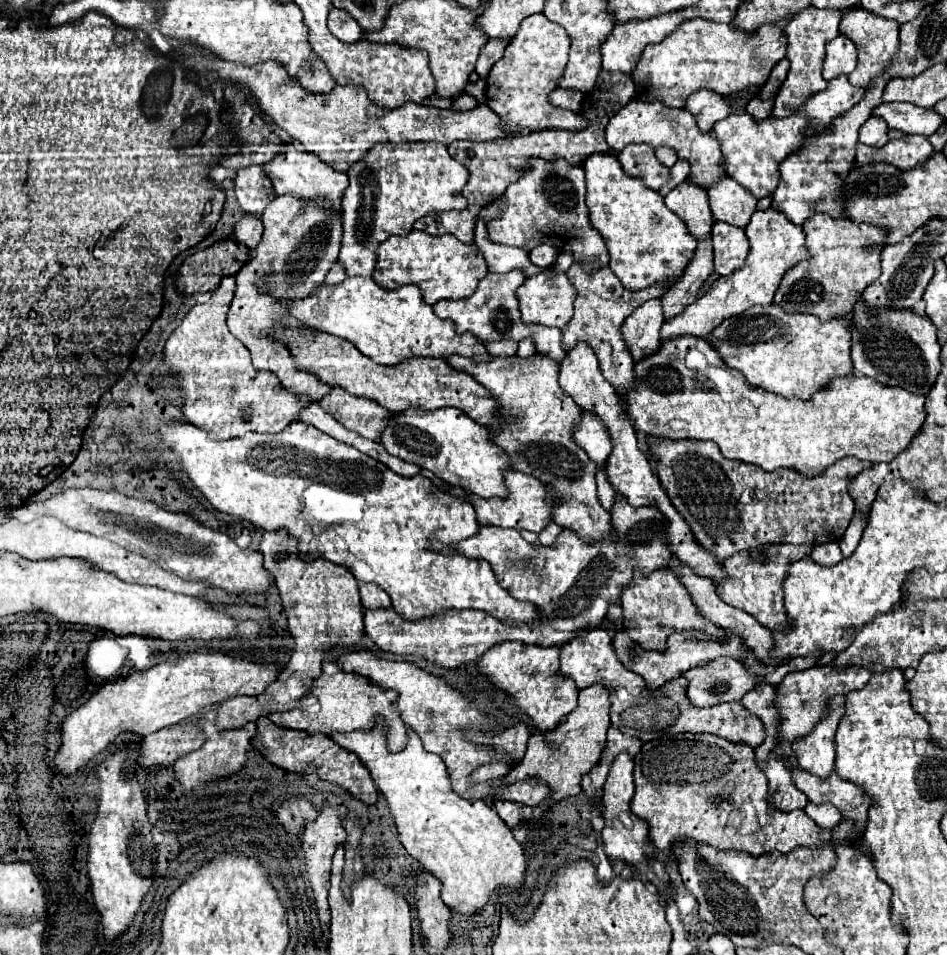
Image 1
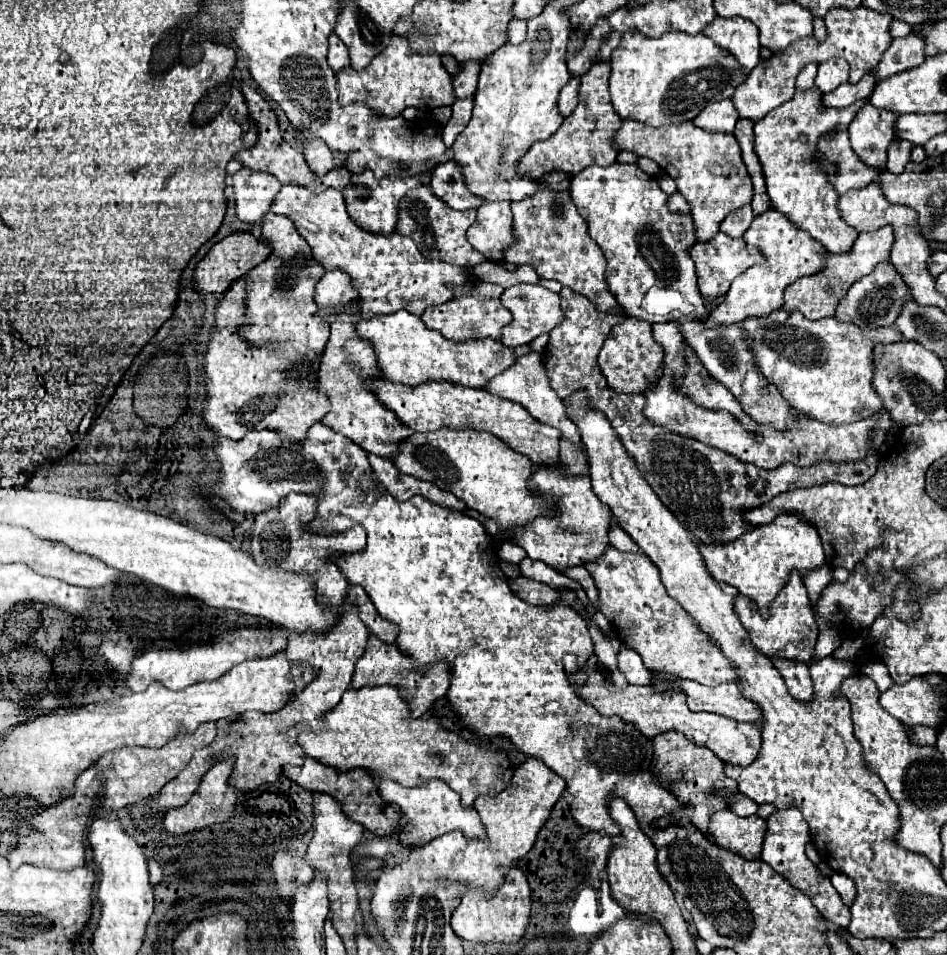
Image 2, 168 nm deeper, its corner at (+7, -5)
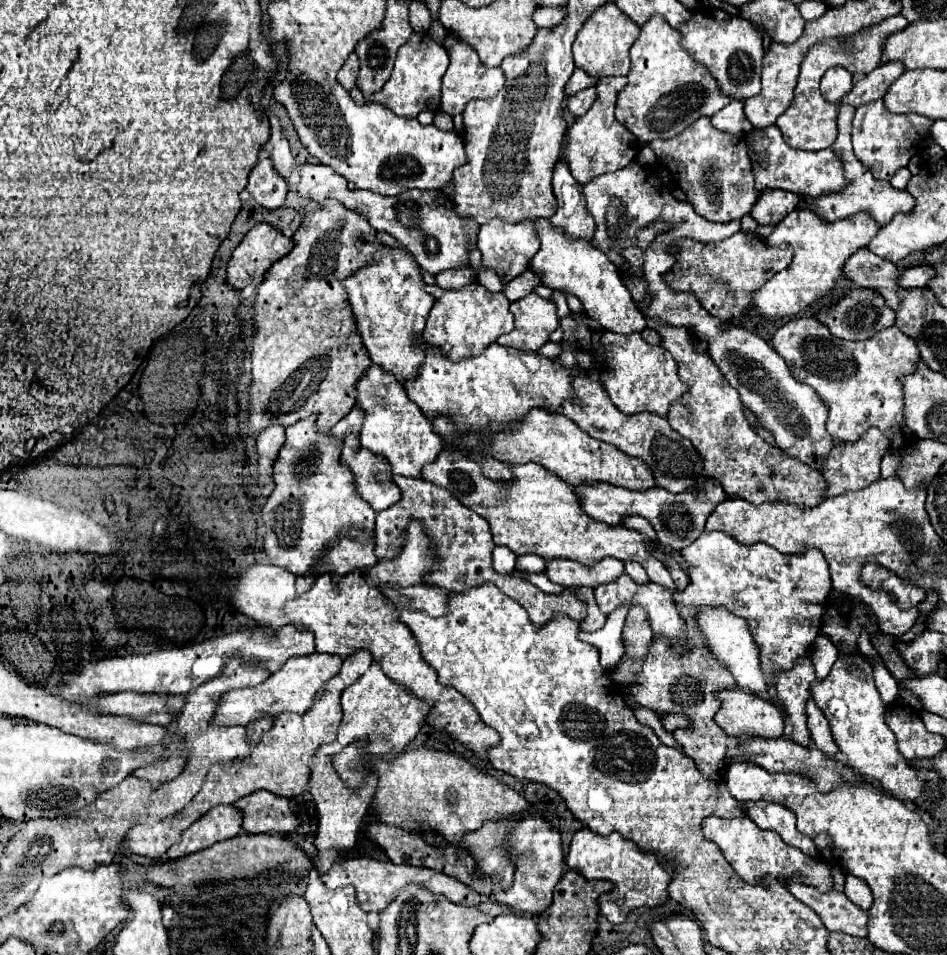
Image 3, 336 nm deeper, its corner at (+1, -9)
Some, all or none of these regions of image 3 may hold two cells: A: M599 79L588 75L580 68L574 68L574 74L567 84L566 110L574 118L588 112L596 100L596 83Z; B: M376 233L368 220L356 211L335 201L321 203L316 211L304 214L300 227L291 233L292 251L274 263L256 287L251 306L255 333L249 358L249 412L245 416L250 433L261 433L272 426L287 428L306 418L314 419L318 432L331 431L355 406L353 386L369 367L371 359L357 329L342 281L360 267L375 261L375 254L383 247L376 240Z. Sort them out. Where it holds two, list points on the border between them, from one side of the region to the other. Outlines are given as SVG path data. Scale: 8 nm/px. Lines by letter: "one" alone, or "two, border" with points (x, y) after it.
A: two, border (594, 86), (586, 86), (567, 96)
B: one

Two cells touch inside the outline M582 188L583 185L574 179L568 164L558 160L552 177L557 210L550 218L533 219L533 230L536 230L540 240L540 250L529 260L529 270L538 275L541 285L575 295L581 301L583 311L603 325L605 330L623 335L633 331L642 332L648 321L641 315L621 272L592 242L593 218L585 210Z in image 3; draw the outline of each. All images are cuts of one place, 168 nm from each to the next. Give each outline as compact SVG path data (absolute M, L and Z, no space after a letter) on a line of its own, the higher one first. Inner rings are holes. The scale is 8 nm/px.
M558 160L553 170L552 189L557 201L557 210L550 223L567 232L573 238L593 239L593 218L585 210L583 185L574 179L563 160Z
M546 217L533 219L533 230L540 240L540 250L529 260L529 270L538 275L541 285L575 295L581 301L583 311L605 330L627 335L633 331L642 332L647 327L648 321L641 315L621 272L593 242L571 237Z

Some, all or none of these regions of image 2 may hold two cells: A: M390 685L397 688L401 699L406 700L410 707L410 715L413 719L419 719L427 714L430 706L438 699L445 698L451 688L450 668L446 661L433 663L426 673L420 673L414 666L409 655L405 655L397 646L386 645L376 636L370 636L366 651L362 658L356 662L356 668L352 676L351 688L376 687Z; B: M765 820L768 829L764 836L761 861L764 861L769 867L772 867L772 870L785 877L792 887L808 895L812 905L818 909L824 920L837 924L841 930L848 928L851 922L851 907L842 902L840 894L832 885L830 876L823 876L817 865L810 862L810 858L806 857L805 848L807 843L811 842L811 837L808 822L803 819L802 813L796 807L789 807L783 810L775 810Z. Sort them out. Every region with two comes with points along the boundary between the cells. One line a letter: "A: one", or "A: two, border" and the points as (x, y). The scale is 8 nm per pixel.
A: one
B: one

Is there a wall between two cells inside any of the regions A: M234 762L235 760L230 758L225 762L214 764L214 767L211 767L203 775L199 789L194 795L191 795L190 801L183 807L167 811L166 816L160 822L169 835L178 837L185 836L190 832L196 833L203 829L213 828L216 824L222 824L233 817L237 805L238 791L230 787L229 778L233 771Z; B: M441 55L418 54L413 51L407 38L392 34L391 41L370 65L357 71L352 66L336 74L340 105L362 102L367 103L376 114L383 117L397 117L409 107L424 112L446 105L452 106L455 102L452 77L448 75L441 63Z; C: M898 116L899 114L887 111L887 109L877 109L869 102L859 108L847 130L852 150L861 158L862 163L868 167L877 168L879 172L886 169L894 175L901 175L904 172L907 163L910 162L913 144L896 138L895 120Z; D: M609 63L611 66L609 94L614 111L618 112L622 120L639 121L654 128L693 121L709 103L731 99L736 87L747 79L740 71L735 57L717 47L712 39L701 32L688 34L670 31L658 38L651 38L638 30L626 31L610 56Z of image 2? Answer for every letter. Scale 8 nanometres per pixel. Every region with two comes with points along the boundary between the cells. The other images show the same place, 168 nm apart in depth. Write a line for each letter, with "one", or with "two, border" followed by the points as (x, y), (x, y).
A: one
B: one
C: two, border (895, 137), (888, 145), (886, 151), (887, 168)
D: one

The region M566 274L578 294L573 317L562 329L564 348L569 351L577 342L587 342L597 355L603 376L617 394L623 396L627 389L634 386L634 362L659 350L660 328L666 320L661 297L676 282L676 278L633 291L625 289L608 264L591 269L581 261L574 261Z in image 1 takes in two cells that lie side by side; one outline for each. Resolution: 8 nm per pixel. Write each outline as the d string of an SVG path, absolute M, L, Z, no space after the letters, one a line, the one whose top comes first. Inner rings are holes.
M574 261L566 274L578 294L574 302L573 317L562 329L564 348L569 351L577 342L587 342L597 355L603 376L617 394L623 396L627 389L634 386L634 360L625 344L620 326L643 302L654 297L661 298L671 288L672 283L676 282L676 278L665 279L648 288L633 291L625 289L608 264L591 269L581 261Z
M656 297L643 302L625 319L620 328L634 362L659 350L660 328L665 320L662 300Z

